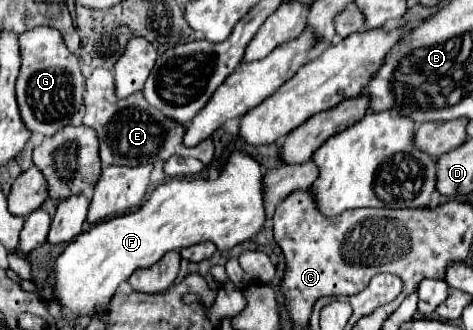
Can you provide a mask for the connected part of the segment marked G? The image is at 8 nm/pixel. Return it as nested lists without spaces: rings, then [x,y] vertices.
[[[37,26],[19,34],[21,70],[17,76],[19,114],[29,132],[53,136],[71,124],[71,116],[83,104],[83,74],[79,58],[71,54],[55,28]]]

